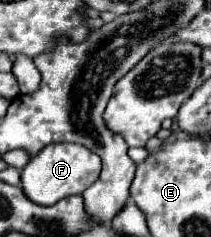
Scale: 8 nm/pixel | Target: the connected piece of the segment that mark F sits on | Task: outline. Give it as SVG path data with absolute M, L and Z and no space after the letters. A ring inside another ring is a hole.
M54 143L46 145L38 155L34 155L22 169L22 189L24 195L38 205L54 205L64 197L80 195L88 189L100 175L100 157L76 143Z

